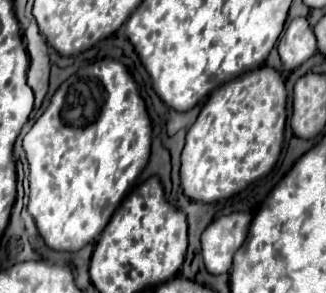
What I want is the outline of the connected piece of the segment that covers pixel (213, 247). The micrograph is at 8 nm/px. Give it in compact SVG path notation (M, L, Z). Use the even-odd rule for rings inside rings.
M235 211L217 217L201 235L201 255L209 273L227 273L233 263L233 253L243 245L247 229L251 223L251 213Z

